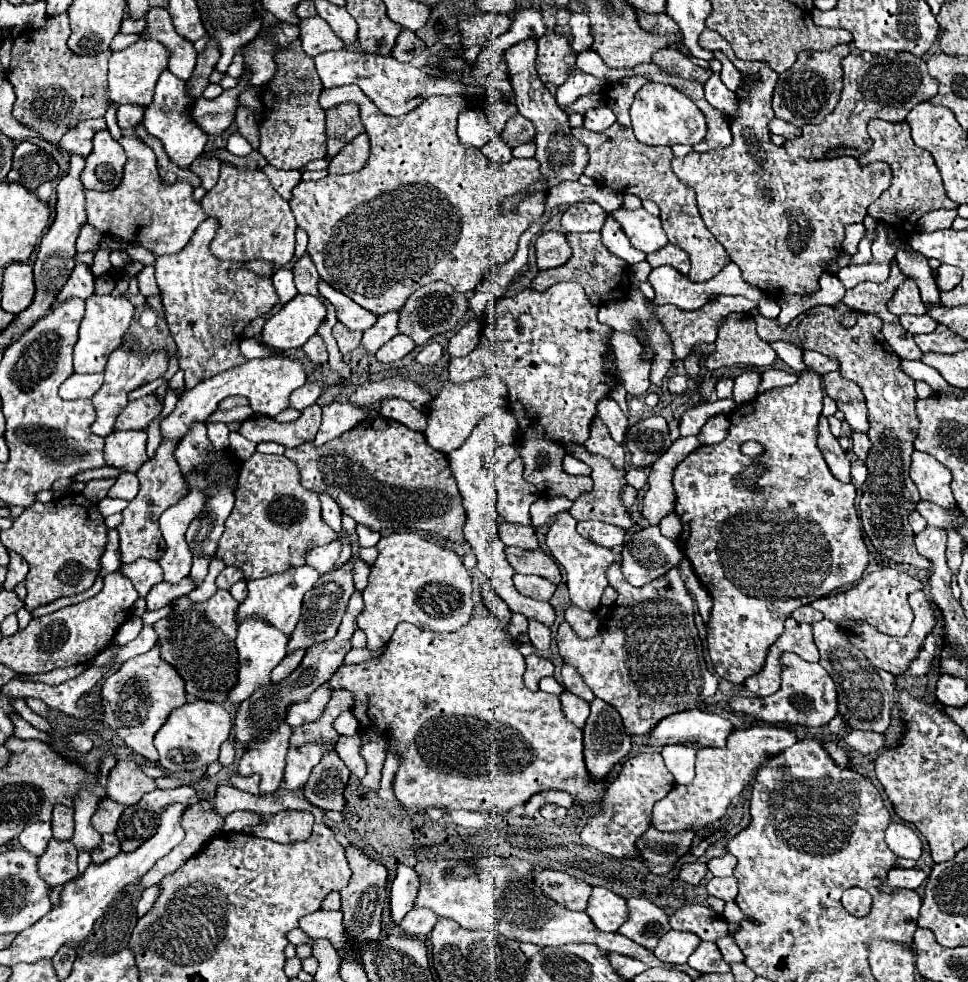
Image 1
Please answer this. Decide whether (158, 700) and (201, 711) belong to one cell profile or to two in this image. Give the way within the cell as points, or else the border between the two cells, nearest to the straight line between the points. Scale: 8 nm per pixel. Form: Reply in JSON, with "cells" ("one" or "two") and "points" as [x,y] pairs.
{"cells":"two","points":[[158,762],[159,753],[154,745],[156,733],[165,724],[171,712],[184,706],[190,699]]}

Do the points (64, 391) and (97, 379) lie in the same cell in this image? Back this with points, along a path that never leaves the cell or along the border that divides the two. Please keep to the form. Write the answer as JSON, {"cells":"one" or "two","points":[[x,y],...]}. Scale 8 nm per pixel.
{"cells":"one","points":[[80,379]]}

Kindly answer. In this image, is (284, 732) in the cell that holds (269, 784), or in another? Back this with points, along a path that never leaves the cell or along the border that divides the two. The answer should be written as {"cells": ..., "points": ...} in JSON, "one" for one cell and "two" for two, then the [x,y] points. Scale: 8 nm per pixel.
{"cells":"one","points":[[268,779]]}

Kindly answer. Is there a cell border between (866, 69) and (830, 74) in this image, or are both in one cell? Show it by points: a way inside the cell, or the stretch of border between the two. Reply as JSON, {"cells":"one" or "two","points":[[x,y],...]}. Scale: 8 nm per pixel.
{"cells":"two","points":[[802,127],[804,125],[821,125],[823,120],[833,112],[835,106],[839,103],[843,89],[841,60],[851,53]]}

